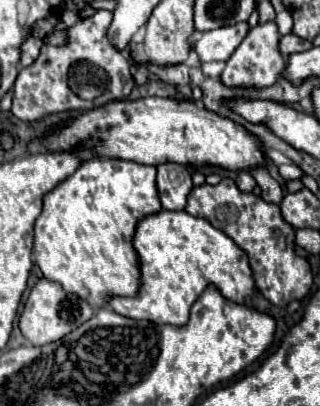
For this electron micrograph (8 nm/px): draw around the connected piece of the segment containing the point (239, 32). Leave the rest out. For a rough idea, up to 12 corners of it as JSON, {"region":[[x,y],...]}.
{"region":[[246,22],[202,32],[194,52],[224,62],[248,32]]}

